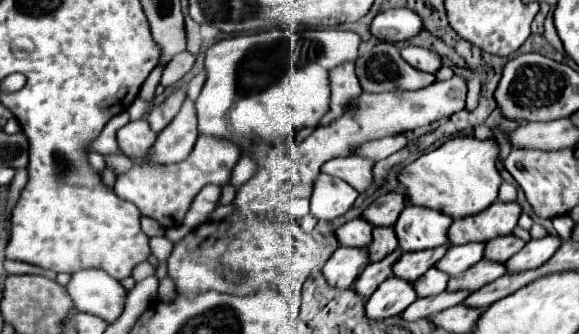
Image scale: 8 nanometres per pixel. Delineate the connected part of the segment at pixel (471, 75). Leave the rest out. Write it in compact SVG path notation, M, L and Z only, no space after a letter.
M451 64L455 75L461 75L467 80L467 98L466 98L466 109L471 112L478 106L478 97L481 89L481 81L475 72L470 69L459 68L454 64Z

